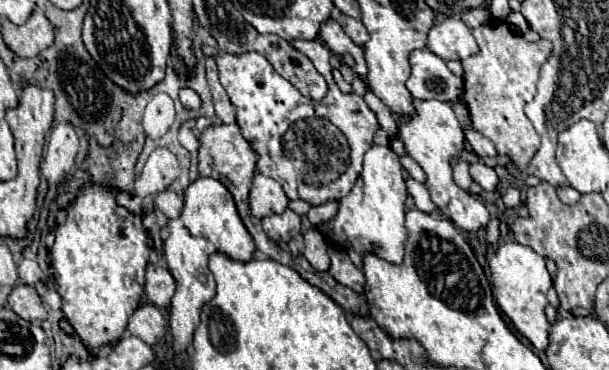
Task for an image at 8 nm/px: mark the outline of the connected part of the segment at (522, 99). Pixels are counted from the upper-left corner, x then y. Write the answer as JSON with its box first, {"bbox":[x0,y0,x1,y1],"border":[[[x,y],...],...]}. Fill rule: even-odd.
{"bbox":[462,21,552,169],"border":[[[506,21],[484,23],[472,29],[480,51],[462,61],[464,67],[464,99],[470,111],[474,131],[488,137],[500,155],[510,155],[518,169],[526,169],[530,159],[540,147],[540,137],[534,125],[524,115],[524,105],[534,99],[540,65],[552,51],[550,41],[526,41],[520,33],[512,31]]]}

